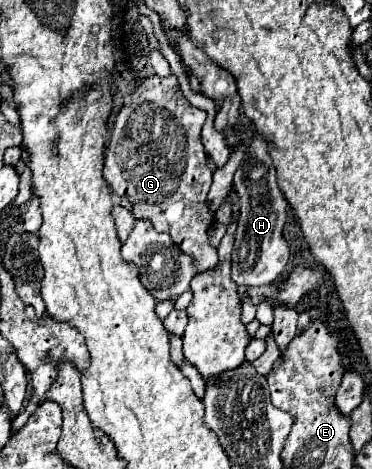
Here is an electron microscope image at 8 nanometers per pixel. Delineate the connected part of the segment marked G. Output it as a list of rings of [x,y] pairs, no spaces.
[[[150,75],[132,95],[126,97],[122,109],[118,111],[104,159],[104,179],[110,189],[120,197],[126,195],[126,199],[134,205],[132,213],[136,219],[148,219],[158,231],[168,233],[172,241],[180,247],[180,251],[184,251],[184,255],[190,255],[196,261],[196,273],[204,273],[218,265],[216,249],[208,241],[208,229],[214,221],[214,213],[208,209],[212,171],[206,165],[208,159],[200,141],[206,115],[206,111],[196,109],[188,103],[174,75]]]

